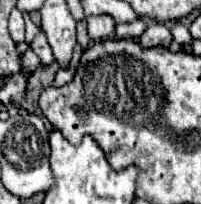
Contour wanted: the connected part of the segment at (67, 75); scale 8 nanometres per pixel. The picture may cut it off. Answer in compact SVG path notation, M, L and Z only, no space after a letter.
M77 43L74 48L73 56L72 56L69 66L65 69L60 68L57 74L55 75L55 79L53 82L53 85L55 87L62 87L73 80L75 69L80 64L80 59L81 59L82 54L83 54L83 49Z

